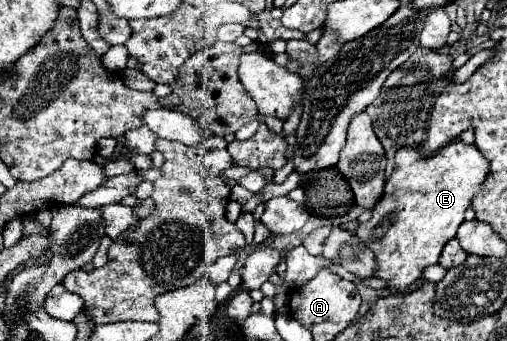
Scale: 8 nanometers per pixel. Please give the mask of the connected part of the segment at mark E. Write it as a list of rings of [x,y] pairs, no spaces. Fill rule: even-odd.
[[[460,139],[448,143],[434,155],[422,155],[418,147],[404,147],[396,151],[394,155],[394,171],[386,179],[384,195],[372,209],[372,217],[366,223],[360,223],[356,229],[356,237],[364,241],[366,247],[370,247],[376,255],[378,269],[374,271],[376,279],[384,279],[388,283],[388,289],[404,291],[414,281],[422,279],[422,273],[426,267],[436,265],[438,257],[444,249],[444,245],[456,237],[456,229],[464,221],[464,211],[472,201],[472,195],[478,191],[478,185],[488,175],[488,161],[484,155],[472,147],[464,145]]]

